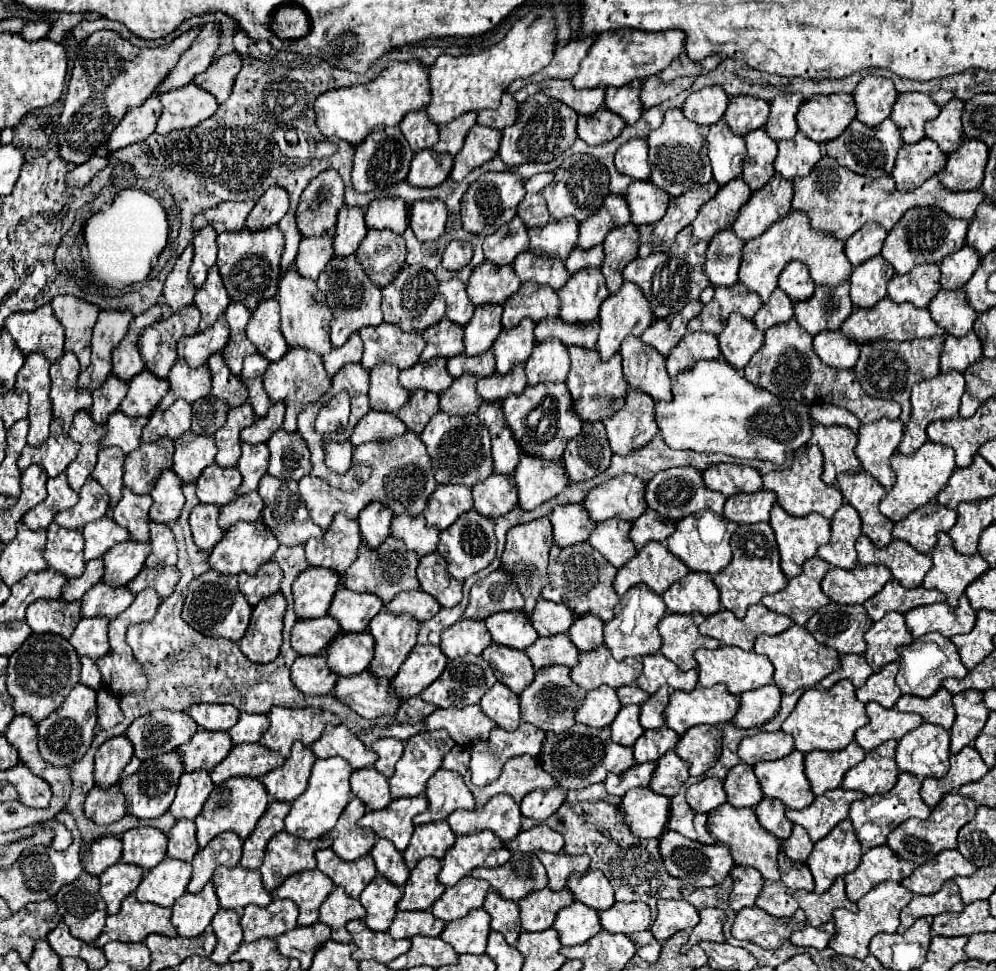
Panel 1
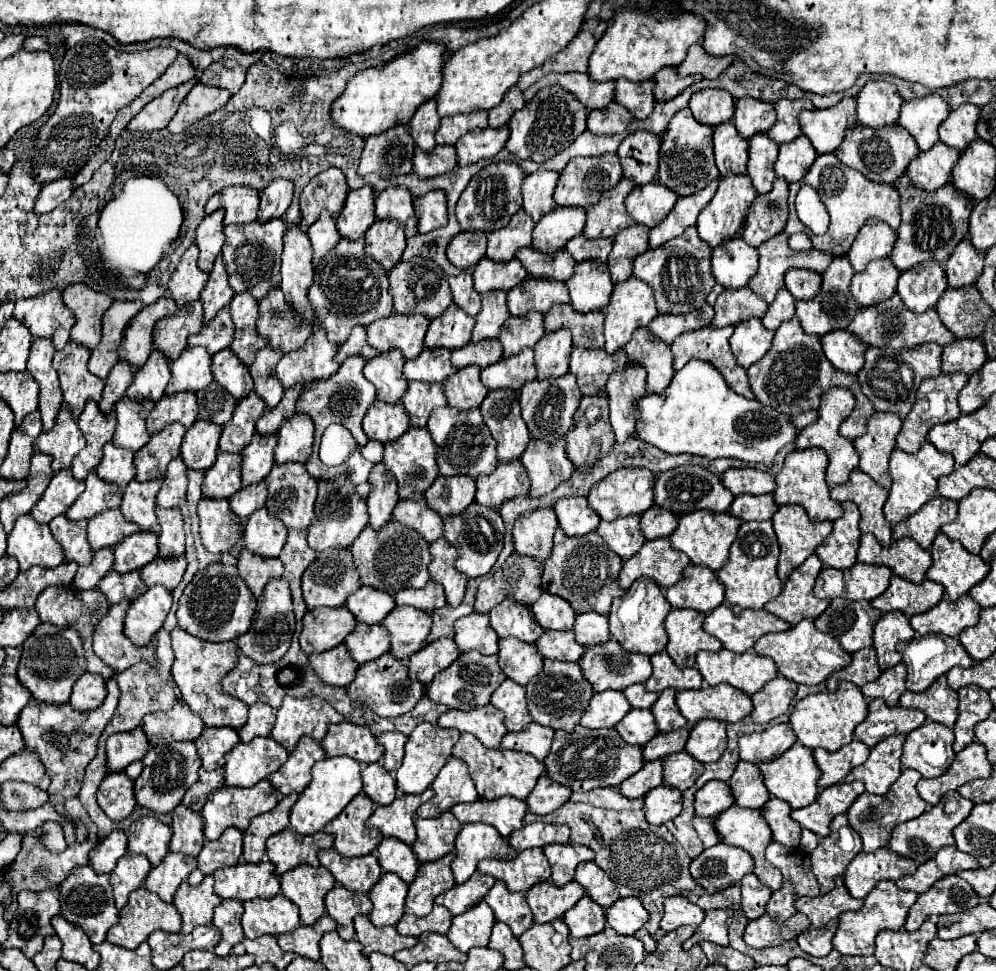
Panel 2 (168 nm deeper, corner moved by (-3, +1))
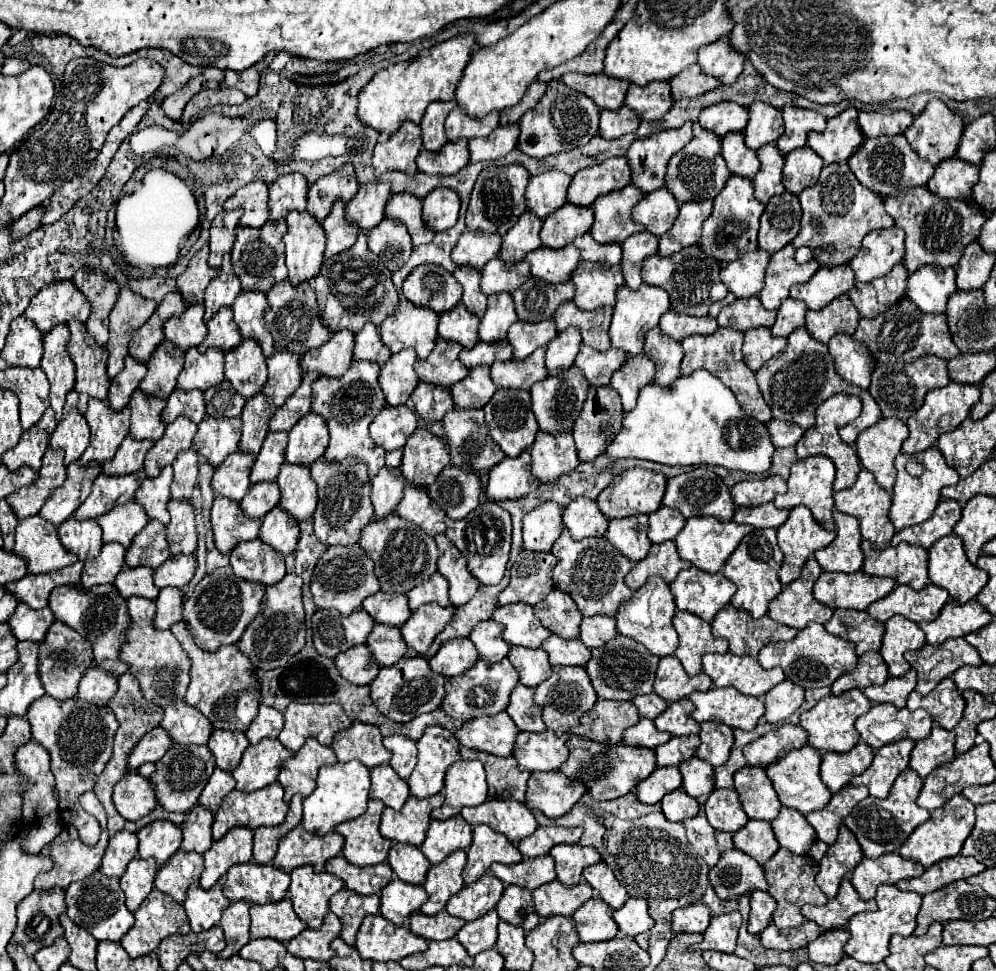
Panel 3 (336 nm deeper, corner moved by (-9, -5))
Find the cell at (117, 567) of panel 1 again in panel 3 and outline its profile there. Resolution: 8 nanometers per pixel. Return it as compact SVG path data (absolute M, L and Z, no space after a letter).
M150 520L148 526L138 532L132 540L132 546L126 550L126 564L130 568L136 566L152 566L158 568L170 556L170 546L166 542L166 526Z

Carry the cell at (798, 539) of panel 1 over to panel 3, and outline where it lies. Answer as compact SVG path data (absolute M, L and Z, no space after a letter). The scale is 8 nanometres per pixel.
M806 506L792 508L786 524L778 528L778 546L784 554L784 562L778 572L782 586L796 580L808 556L818 548L826 548L832 540L834 532L824 530Z

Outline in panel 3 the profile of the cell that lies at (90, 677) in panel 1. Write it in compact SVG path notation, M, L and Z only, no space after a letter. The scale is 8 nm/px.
M100 584L90 590L84 590L80 586L58 586L50 594L50 608L56 620L62 620L78 634L82 634L88 642L92 642L94 660L100 668L112 672L114 676L120 676L130 670L130 666L120 660L120 646L124 644L130 622L128 606L126 598L120 598L120 592L114 584Z

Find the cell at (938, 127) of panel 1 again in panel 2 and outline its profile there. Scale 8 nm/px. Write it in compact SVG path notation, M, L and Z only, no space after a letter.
M962 104L960 108L952 110L942 122L940 140L958 152L964 152L966 146L976 138L978 112L980 108L974 104Z

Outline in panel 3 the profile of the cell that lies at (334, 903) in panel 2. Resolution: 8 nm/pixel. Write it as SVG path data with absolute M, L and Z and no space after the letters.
M344 888L338 894L334 894L330 898L330 910L340 918L342 922L342 938L344 942L348 942L350 946L354 946L356 940L356 932L364 920L364 916L368 914L378 914L380 908L380 896L372 894L372 896L358 896L352 890Z

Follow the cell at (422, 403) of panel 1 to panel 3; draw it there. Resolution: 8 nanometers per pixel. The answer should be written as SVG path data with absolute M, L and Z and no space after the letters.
M424 382L416 386L410 400L414 402L414 410L424 418L424 422L438 422L448 410L454 408L450 390L440 390L440 386L428 386Z

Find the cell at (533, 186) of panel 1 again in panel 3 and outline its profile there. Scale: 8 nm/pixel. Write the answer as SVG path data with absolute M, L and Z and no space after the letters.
M548 170L544 174L532 176L526 188L528 210L544 220L550 212L558 210L566 202L568 186L570 178L562 170Z

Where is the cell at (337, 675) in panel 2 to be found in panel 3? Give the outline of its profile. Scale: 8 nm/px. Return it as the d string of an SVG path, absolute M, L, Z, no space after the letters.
M356 646L352 650L346 650L346 652L340 652L336 658L336 668L340 670L340 674L352 682L352 684L370 684L378 670L380 670L380 664L374 662L372 654L368 654L368 646Z

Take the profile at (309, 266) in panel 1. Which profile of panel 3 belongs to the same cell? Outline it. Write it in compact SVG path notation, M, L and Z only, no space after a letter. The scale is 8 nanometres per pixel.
M336 200L330 214L322 222L326 230L326 258L332 258L334 254L340 254L342 250L348 250L354 246L360 228L346 220L344 214L344 202Z

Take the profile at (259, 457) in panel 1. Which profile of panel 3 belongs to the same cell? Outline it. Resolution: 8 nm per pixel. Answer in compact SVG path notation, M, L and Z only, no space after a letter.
M268 432L262 444L262 450L254 462L250 480L264 482L264 480L276 480L280 466L286 462L284 450L288 442L288 432Z

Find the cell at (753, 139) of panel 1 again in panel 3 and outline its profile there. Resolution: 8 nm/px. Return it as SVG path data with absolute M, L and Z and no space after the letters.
M766 144L758 152L760 160L760 172L756 174L754 188L756 188L756 198L762 204L768 204L768 200L776 194L784 192L782 184L782 168L784 168L784 154L780 154L776 144Z

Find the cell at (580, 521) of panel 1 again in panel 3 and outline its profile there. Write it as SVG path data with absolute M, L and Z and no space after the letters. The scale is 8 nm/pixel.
M574 498L564 508L564 524L572 538L582 540L588 536L604 536L610 518L606 518L598 504L588 498Z

